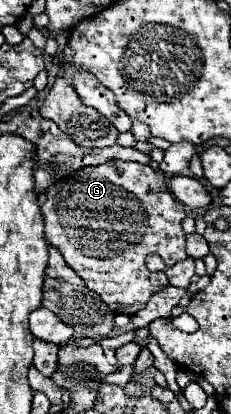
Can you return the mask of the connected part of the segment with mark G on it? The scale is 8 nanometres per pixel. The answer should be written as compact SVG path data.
M111 160L101 166L83 168L55 182L47 190L47 198L41 206L45 240L63 254L67 266L71 266L85 280L87 288L97 292L115 314L133 316L135 312L145 308L145 304L157 290L169 284L165 272L147 270L145 258L149 254L159 254L167 268L187 258L185 232L181 228L185 210L183 204L173 198L173 194L163 194L165 190L165 174L161 170L153 170L149 164L123 160Z

